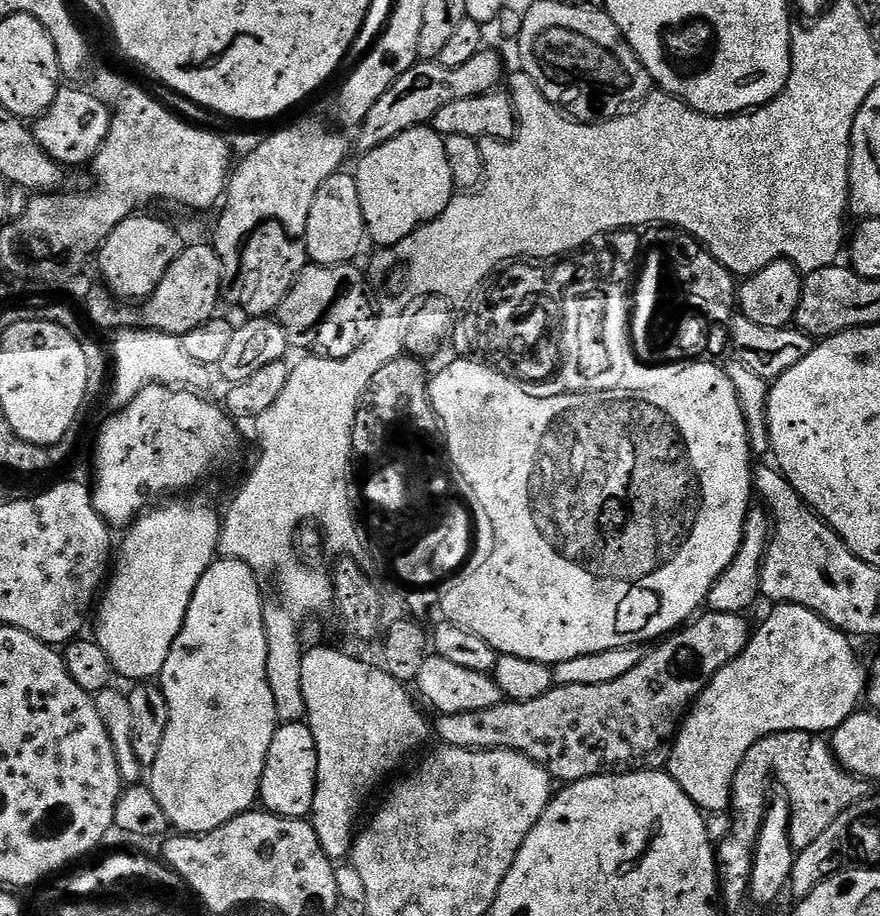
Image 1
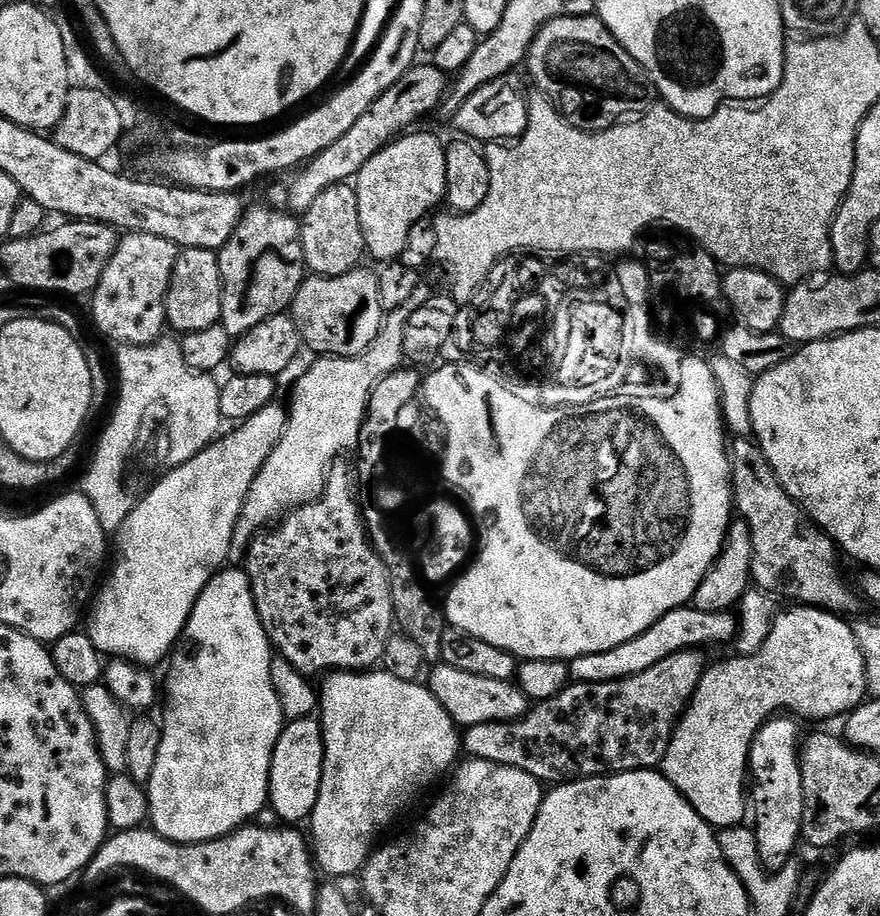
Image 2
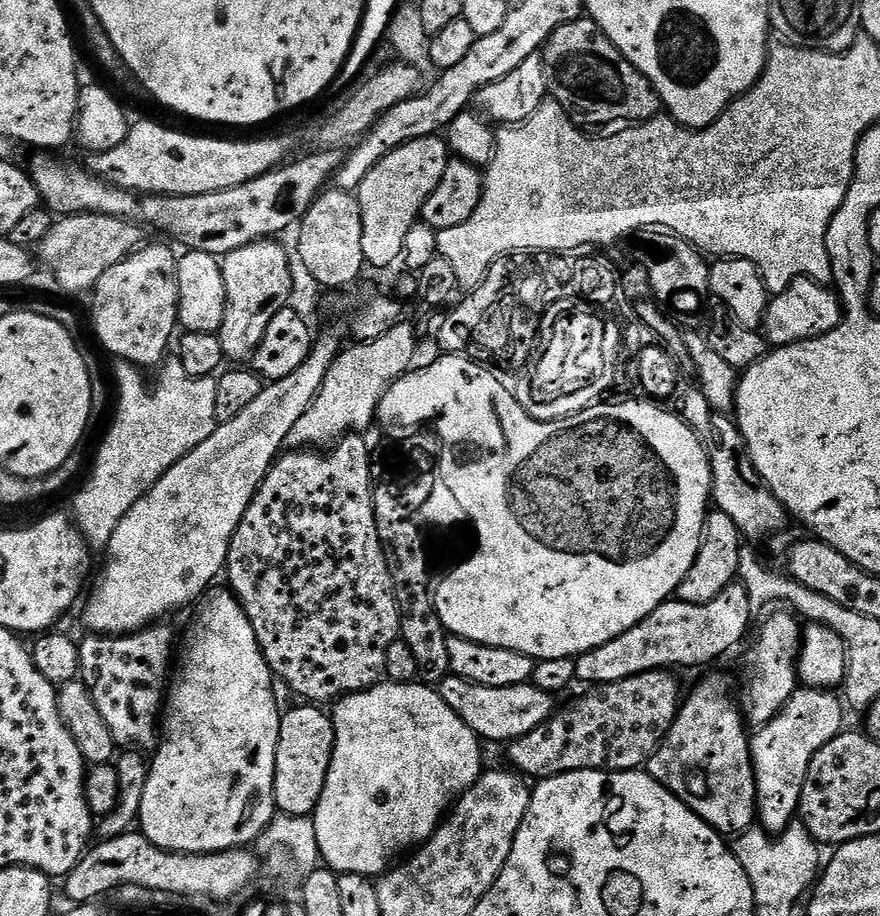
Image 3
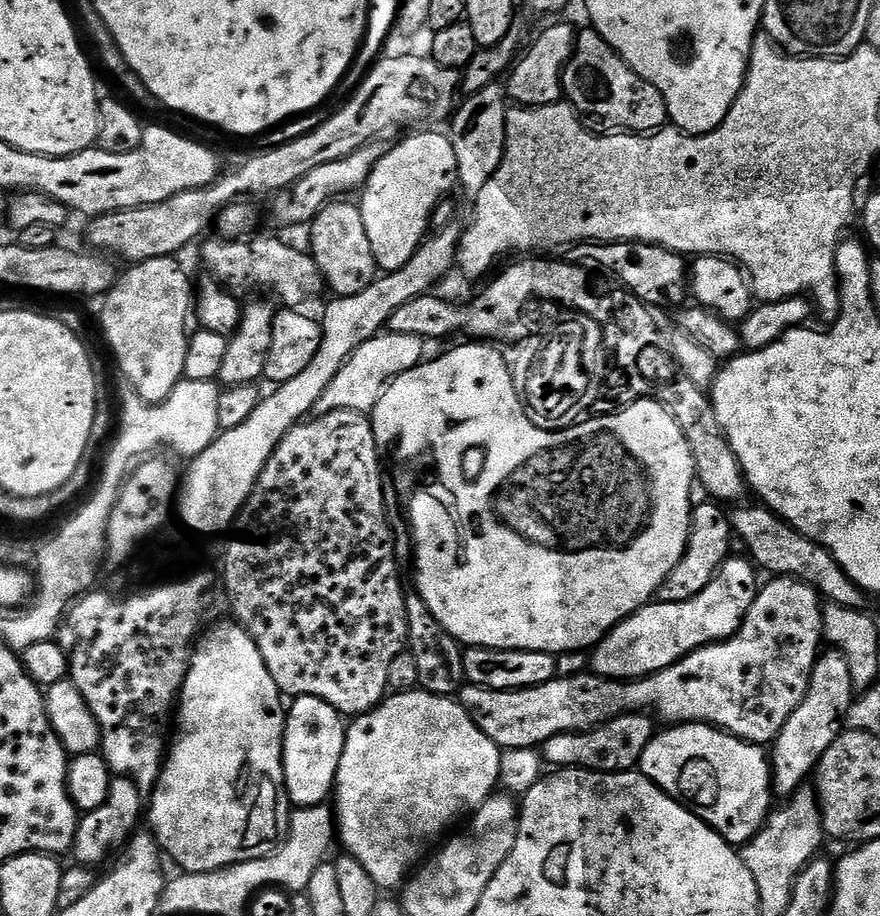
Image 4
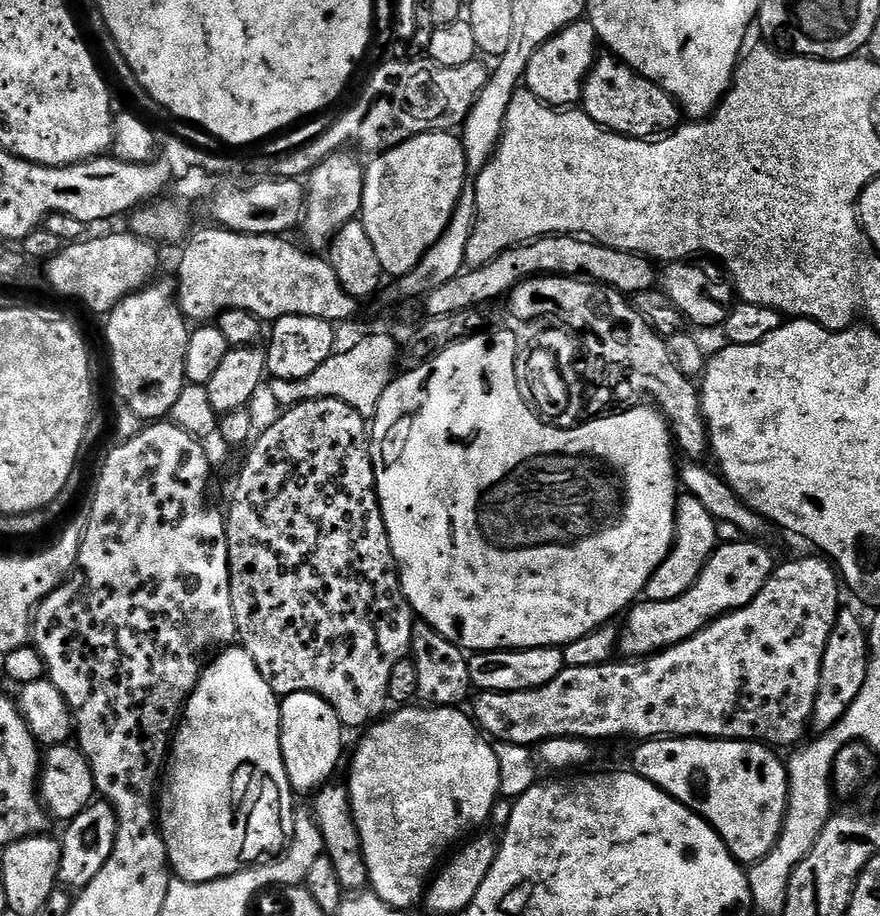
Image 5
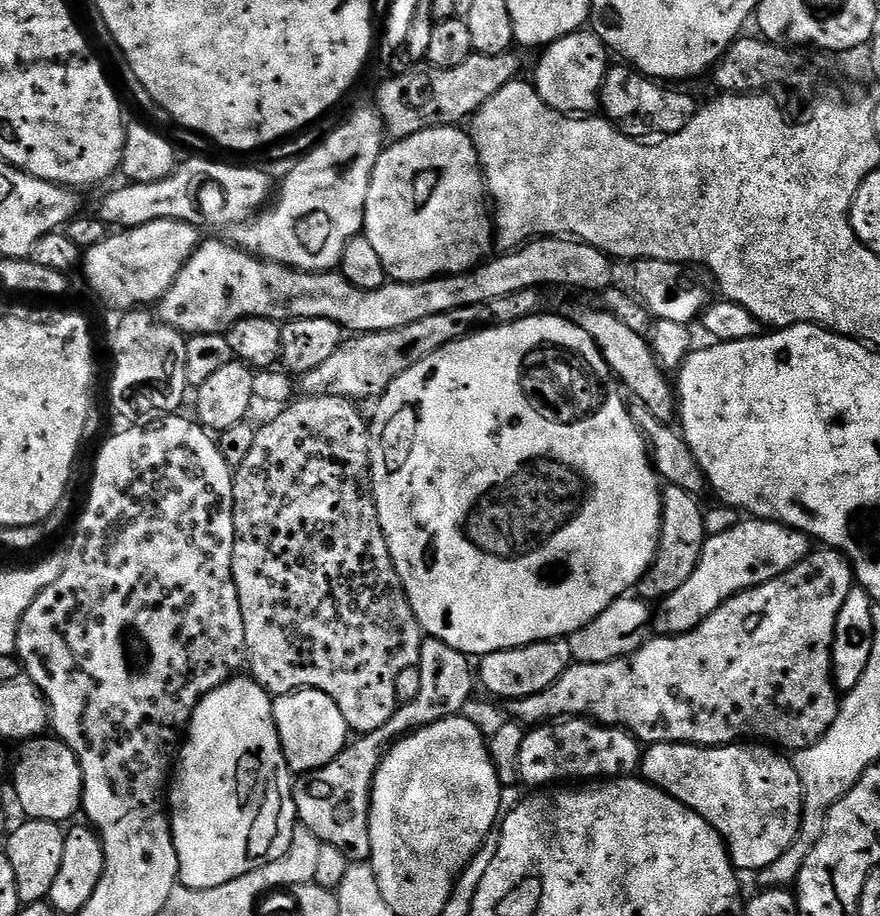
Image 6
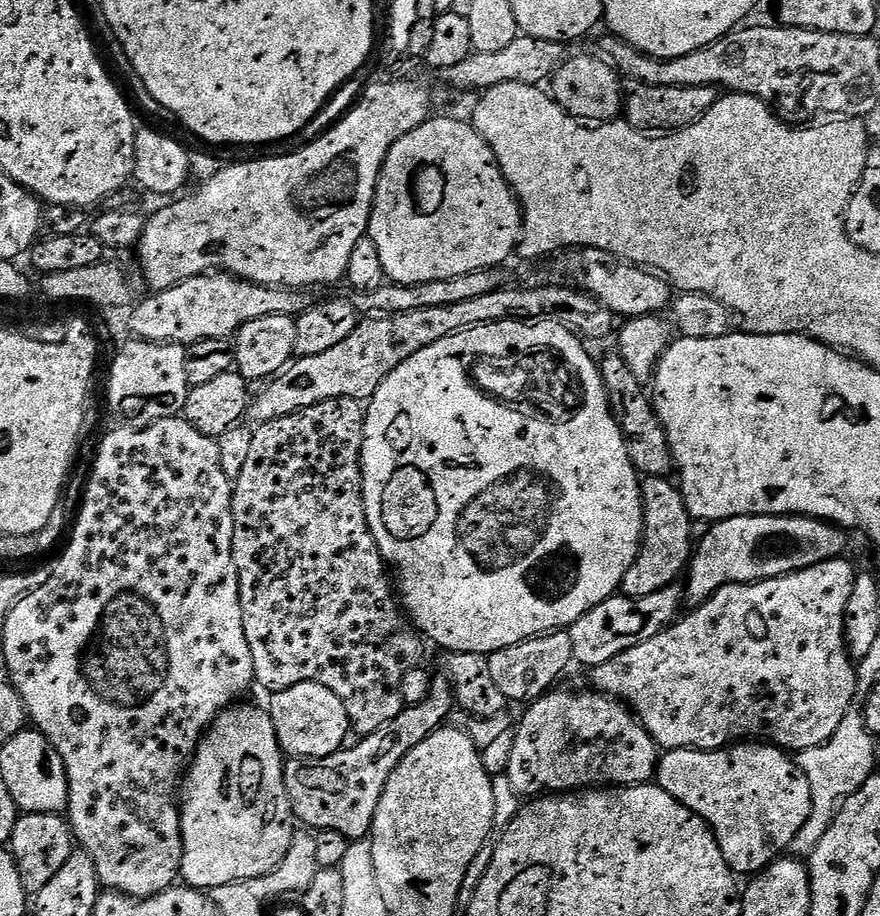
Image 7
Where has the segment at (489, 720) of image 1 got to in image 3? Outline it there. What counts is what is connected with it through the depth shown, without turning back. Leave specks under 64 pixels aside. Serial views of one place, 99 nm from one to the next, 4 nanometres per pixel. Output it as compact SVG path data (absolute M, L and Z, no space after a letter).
M668 670L647 672L624 678L617 684L601 684L585 691L588 693L578 697L569 708L561 707L542 726L511 741L507 748L508 760L513 765L509 765L525 777L533 776L536 782L574 770L599 768L609 772L635 772L643 769L649 758L659 750L660 743L668 737L670 726L680 712L680 684L672 676L675 675Z

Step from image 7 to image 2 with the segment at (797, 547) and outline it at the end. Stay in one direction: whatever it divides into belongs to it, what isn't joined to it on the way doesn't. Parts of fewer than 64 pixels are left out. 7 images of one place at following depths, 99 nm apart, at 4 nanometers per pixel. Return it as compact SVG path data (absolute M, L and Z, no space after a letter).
M691 606L670 610L650 630L646 630L638 638L630 638L630 642L622 642L622 646L614 646L614 650L606 650L598 654L582 654L570 661L568 675L578 684L597 684L598 682L614 682L622 678L630 678L634 674L642 674L642 670L650 670L662 658L670 658L670 654L707 649L707 644L724 644L736 639L737 617L732 612L703 612Z

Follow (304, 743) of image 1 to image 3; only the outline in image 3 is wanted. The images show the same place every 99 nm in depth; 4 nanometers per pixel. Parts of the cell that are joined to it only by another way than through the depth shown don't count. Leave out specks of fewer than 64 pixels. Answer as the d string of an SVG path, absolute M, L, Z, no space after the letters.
M304 702L301 708L292 708L283 713L280 718L280 733L278 734L278 754L274 766L274 798L276 807L285 816L312 816L318 802L322 798L322 790L326 786L326 774L330 770L330 758L334 750L334 726L331 715L323 712L323 707L313 706Z

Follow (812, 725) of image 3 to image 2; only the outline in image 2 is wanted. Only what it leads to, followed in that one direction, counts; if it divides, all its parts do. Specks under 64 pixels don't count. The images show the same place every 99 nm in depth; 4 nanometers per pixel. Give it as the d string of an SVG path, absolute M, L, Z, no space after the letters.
M780 714L766 720L758 730L748 755L750 773L750 824L756 833L758 858L769 873L781 872L793 863L796 847L802 844L804 795L798 749L802 735L795 719Z

